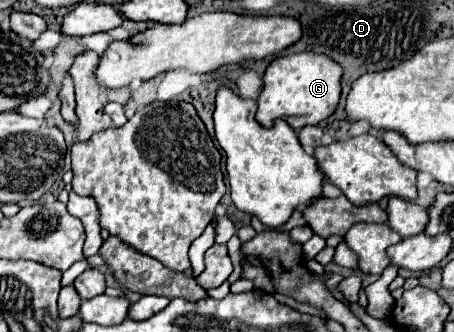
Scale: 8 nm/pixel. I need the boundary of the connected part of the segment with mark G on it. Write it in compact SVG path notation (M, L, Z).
M301 52L295 56L277 58L265 70L263 90L257 98L255 120L261 126L271 128L277 118L285 118L295 132L309 124L317 126L337 110L339 94L339 64L331 64L327 56L311 56L311 52Z

